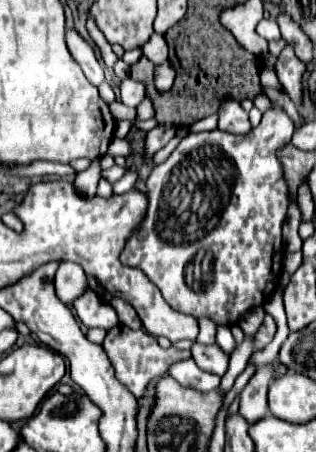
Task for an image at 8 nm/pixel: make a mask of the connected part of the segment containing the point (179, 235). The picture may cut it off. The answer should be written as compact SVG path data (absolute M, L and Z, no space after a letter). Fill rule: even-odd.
M274 106L262 116L260 126L246 136L226 134L222 130L190 132L180 140L170 158L156 166L146 182L148 212L144 224L132 234L120 260L126 266L142 270L162 292L164 300L178 312L204 316L216 324L234 326L250 308L264 304L276 290L282 260L282 224L290 204L284 166L276 152L290 144L294 124L284 110Z

